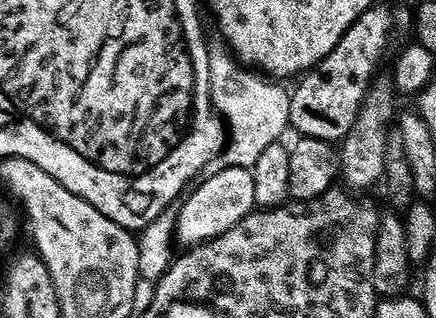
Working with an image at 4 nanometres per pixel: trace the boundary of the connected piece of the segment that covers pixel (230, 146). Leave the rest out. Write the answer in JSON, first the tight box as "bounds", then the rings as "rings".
{"bounds":[208,36,290,169],"rings":[[[224,36],[208,39],[210,60],[210,94],[215,111],[227,127],[227,143],[221,156],[224,167],[252,169],[263,151],[280,143],[290,129],[290,91],[269,81],[256,71],[244,68],[229,49]]]}

